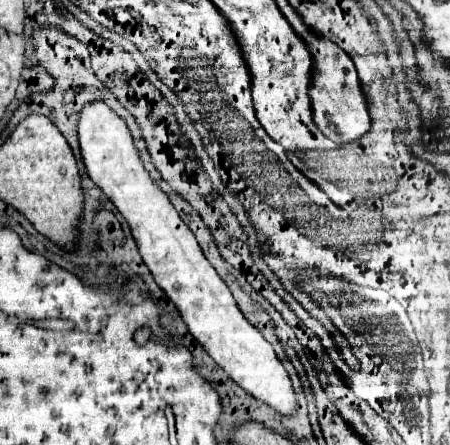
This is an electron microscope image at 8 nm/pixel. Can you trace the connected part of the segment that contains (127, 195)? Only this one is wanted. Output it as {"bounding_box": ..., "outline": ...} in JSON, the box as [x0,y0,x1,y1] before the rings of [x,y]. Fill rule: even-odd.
{"bounding_box":[79,102,297,414],"outline":[[[103,102],[89,104],[79,118],[79,142],[89,178],[127,220],[143,262],[159,288],[177,306],[181,320],[187,324],[193,338],[245,392],[269,404],[279,414],[291,414],[297,408],[297,398],[289,374],[275,356],[271,344],[241,314],[227,284],[203,256],[193,232],[143,168],[125,120]]]}

